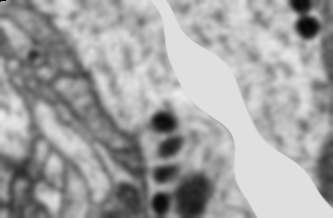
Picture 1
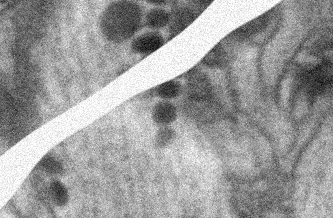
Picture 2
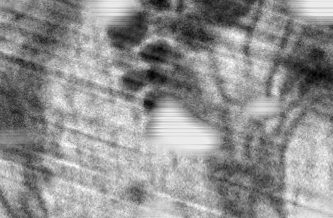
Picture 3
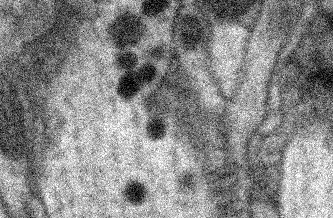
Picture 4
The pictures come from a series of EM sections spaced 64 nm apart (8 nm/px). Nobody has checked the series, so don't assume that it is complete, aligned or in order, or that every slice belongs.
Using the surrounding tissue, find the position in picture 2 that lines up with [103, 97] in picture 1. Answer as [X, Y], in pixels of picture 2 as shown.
[213, 145]

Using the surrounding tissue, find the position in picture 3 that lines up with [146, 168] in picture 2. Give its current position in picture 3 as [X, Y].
[135, 155]

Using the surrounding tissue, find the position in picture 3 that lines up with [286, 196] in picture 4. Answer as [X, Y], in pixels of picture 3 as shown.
[286, 196]

